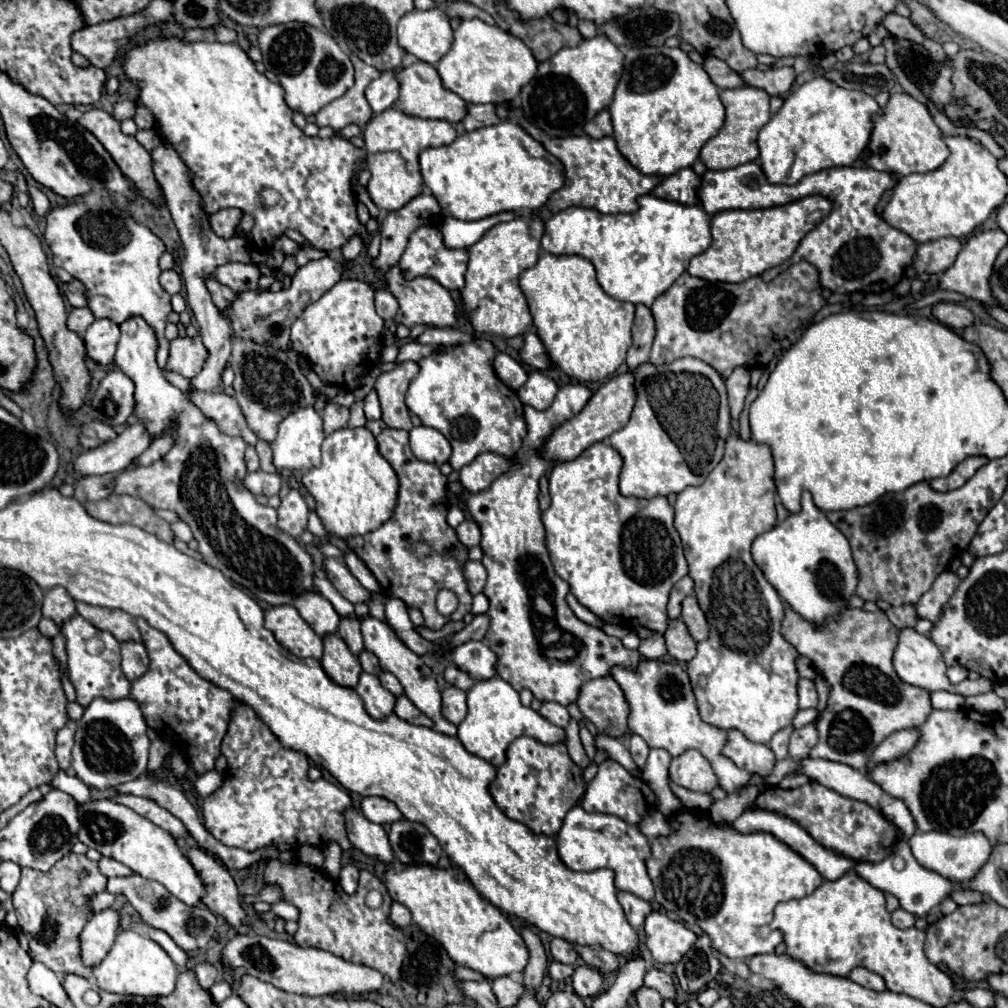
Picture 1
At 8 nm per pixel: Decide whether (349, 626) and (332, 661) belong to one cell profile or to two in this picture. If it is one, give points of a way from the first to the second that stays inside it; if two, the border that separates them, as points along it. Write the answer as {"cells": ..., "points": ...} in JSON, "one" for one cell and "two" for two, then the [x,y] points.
{"cells":"two","points":[[337,632],[338,635],[340,635],[340,637],[342,637],[342,639],[346,641],[348,647],[350,647],[350,649],[355,654],[357,654]]}

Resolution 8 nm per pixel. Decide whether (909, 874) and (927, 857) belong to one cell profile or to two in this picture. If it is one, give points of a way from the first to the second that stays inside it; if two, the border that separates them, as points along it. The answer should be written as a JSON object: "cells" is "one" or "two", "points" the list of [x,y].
{"cells":"two","points":[[907,840],[912,850],[912,855],[914,855],[916,861],[922,867],[926,867],[926,869],[946,877],[946,879],[951,879],[961,884]]}

